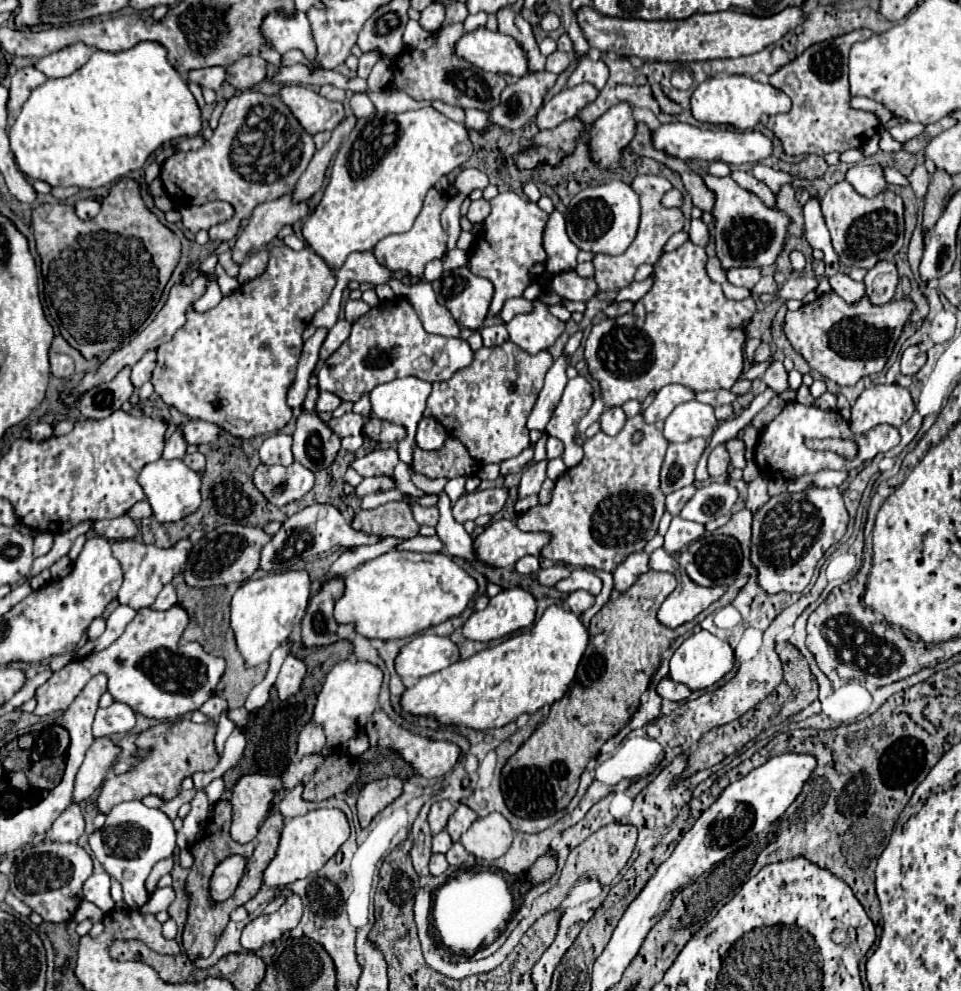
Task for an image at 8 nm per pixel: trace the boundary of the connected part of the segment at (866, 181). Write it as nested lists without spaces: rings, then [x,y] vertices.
[[[851,166],[847,170],[845,180],[863,196],[873,198],[881,190],[885,190],[885,178],[881,166]]]

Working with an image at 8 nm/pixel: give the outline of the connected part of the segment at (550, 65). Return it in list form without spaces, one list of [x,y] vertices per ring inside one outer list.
[[[555,50],[553,54],[547,56],[547,66],[545,66],[545,70],[553,72],[553,74],[561,74],[561,72],[569,66],[569,62],[571,62],[571,58],[569,58],[567,52]]]

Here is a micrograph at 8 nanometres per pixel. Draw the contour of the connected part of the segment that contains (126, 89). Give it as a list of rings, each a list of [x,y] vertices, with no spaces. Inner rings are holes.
[[[139,42],[137,46],[133,46],[131,50],[123,50],[123,52],[103,52],[97,50],[89,62],[79,68],[77,72],[73,72],[71,76],[65,78],[49,78],[45,84],[41,84],[39,88],[35,88],[29,96],[29,100],[25,102],[25,106],[21,108],[21,114],[17,116],[17,120],[13,122],[11,130],[9,130],[9,138],[11,138],[11,150],[15,154],[17,166],[19,170],[29,176],[29,178],[37,178],[47,182],[49,186],[79,186],[79,188],[101,188],[101,186],[109,186],[113,182],[117,182],[119,178],[127,176],[129,172],[141,168],[145,164],[145,160],[165,142],[183,138],[183,136],[197,136],[201,132],[201,110],[195,104],[193,94],[189,92],[185,80],[181,78],[181,74],[169,64],[167,60],[167,50],[157,44],[157,42]]]

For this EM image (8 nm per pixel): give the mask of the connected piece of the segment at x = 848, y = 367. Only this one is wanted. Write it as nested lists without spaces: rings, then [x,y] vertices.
[[[829,292],[815,302],[801,306],[797,312],[787,312],[783,330],[791,346],[823,378],[833,380],[839,386],[853,386],[863,376],[877,374],[885,368],[913,308],[915,304],[907,300],[873,306],[867,298],[851,306],[835,292]]]

